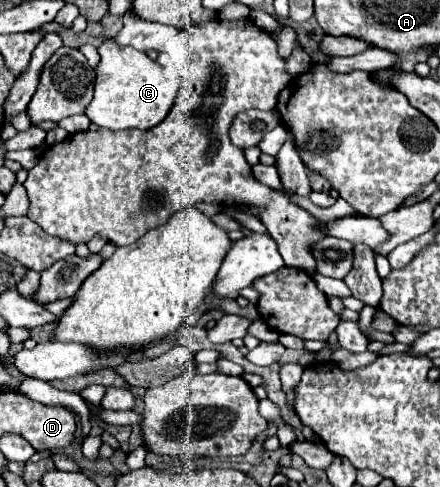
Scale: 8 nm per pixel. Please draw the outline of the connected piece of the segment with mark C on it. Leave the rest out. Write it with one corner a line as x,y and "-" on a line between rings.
107,38
99,46
101,62
95,68
95,94
85,114
97,126
111,130
125,128
141,128
149,130
165,120
179,92
179,80
171,80
165,76
163,66
151,60
145,52
133,50
129,46
121,46
115,38

